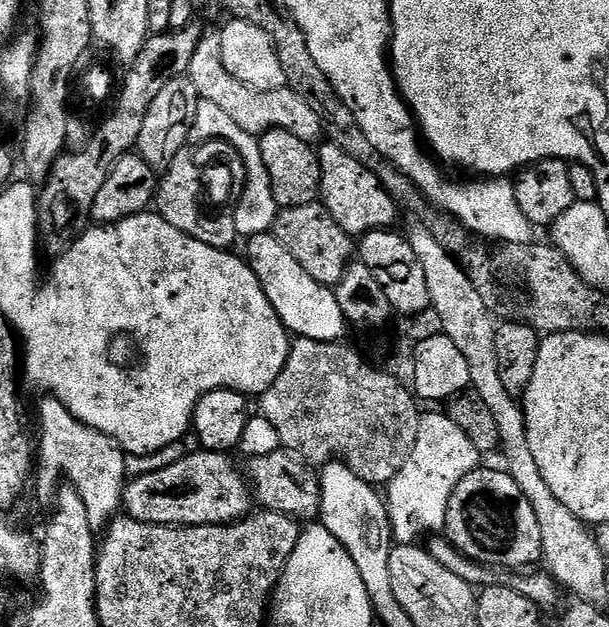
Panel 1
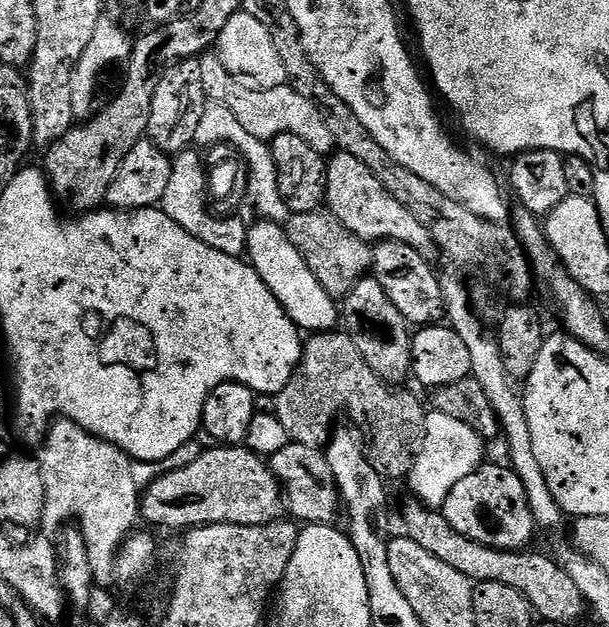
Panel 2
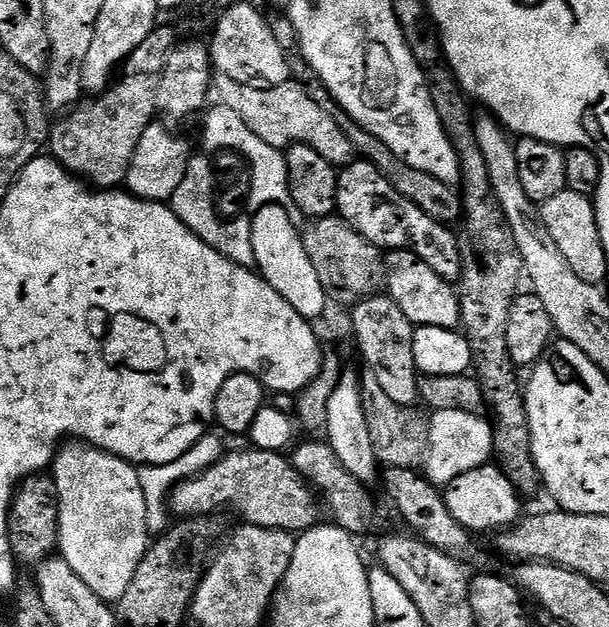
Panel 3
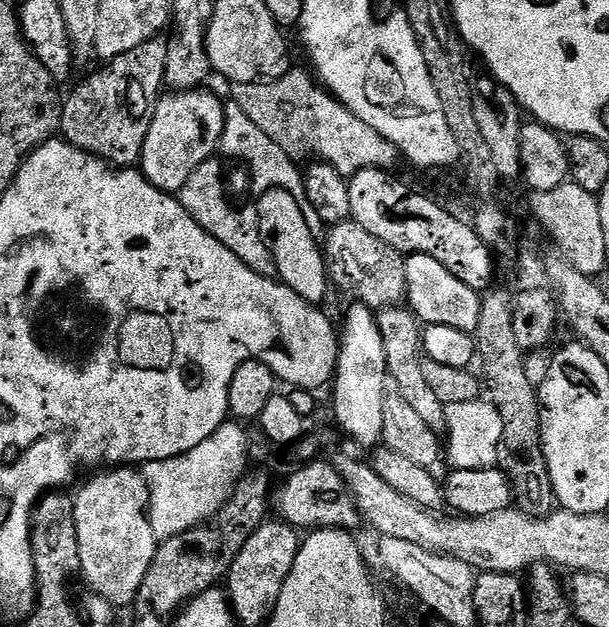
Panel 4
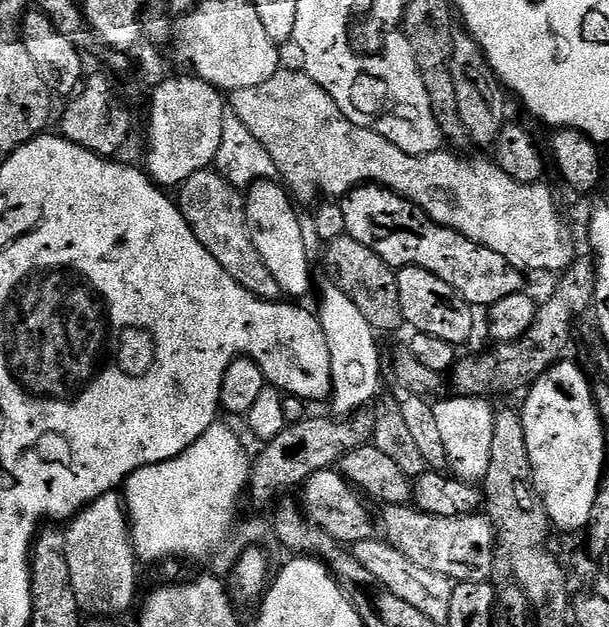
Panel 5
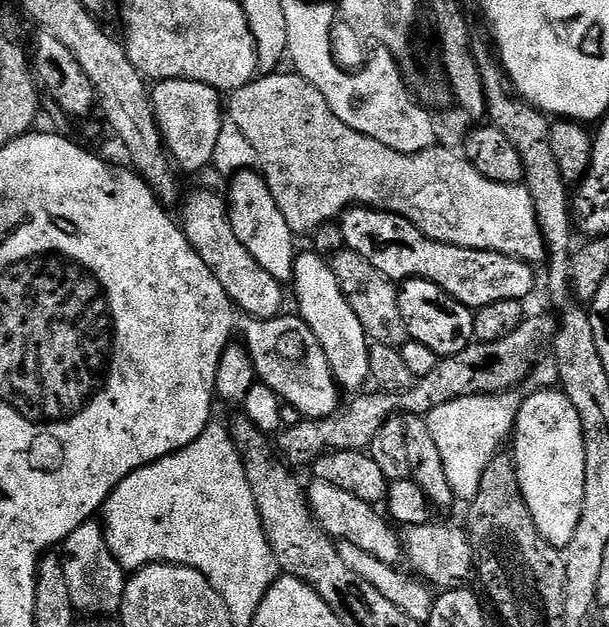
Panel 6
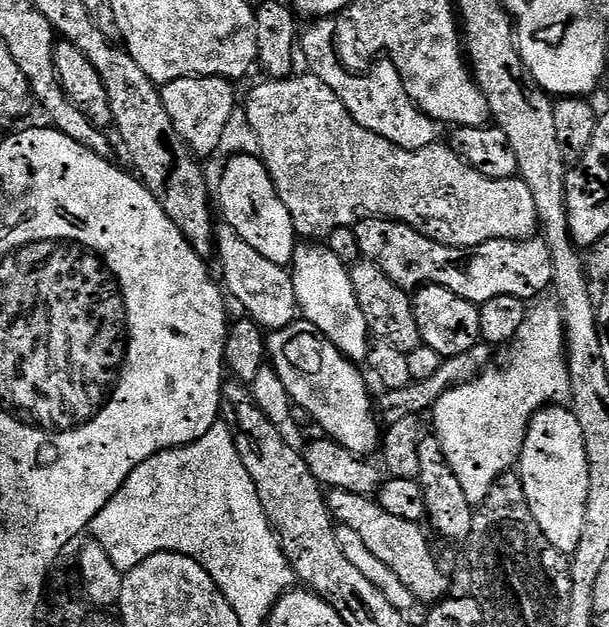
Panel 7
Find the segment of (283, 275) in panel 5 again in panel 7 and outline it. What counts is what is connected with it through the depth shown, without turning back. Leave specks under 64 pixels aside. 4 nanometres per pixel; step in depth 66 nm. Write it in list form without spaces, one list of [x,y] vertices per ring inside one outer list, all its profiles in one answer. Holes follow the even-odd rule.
[[[259,155],[236,156],[225,166],[220,176],[220,212],[224,215],[223,223],[254,246],[262,258],[281,266],[291,265],[298,237],[290,210],[278,198],[278,190]]]

